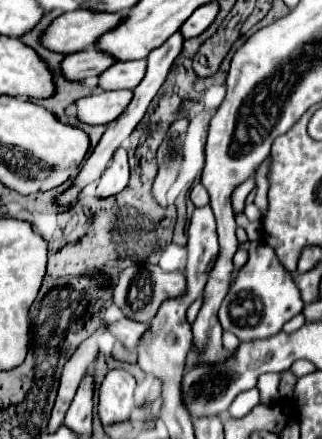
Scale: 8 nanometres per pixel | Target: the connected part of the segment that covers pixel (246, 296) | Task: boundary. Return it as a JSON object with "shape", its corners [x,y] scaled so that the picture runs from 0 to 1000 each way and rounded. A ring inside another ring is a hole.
{"shape":[[[786,549],[773,563],[773,595],[736,617],[705,681],[680,704],[680,731],[699,754],[717,754],[748,777],[829,772],[873,754],[873,745],[941,708],[941,681],[910,626],[873,604],[854,572],[811,549]]]}

